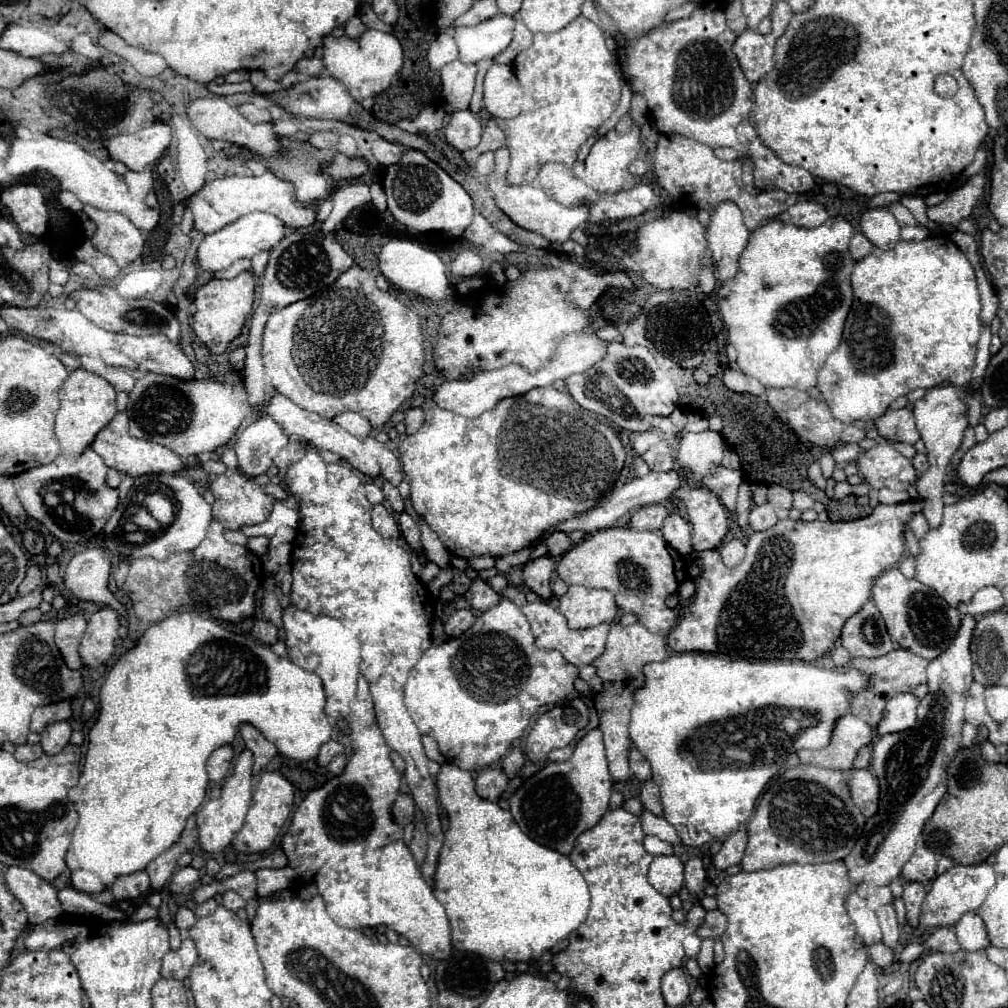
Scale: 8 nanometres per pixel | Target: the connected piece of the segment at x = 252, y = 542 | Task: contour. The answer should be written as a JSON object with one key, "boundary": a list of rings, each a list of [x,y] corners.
{"boundary":[[[251,537],[251,539],[247,541],[247,547],[249,547],[253,553],[257,553],[257,555],[265,555],[265,553],[269,551],[269,543],[271,543],[269,537]]]}

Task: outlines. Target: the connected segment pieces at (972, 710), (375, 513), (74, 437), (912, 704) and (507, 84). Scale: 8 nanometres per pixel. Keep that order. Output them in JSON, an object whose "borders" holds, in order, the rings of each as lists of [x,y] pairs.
{"borders":[[[[973,683],[969,691],[969,707],[965,707],[965,721],[971,725],[989,725],[991,719],[985,711],[985,687],[981,683]]],[[[381,503],[373,505],[371,517],[373,517],[373,527],[379,535],[383,535],[383,537],[397,537],[399,535],[395,519],[389,515],[389,511]]],[[[77,367],[75,371],[69,373],[65,383],[61,385],[59,399],[61,399],[61,407],[57,411],[55,435],[61,443],[63,455],[75,457],[93,441],[97,431],[117,415],[117,391],[107,379]]],[[[897,693],[893,699],[889,699],[883,719],[879,721],[879,727],[877,727],[879,735],[897,733],[897,731],[915,727],[917,705],[919,705],[919,699],[913,693]]],[[[493,63],[485,73],[483,91],[485,91],[485,107],[493,117],[513,119],[521,113],[519,105],[521,83],[517,83],[517,75],[513,75],[511,65]]]]}

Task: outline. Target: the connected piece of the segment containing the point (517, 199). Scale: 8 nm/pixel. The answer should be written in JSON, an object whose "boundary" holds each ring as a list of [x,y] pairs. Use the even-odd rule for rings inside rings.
{"boundary":[[[501,177],[489,179],[487,187],[493,193],[493,199],[497,203],[497,207],[519,227],[527,229],[527,231],[535,231],[539,235],[543,235],[547,241],[551,243],[563,243],[570,239],[570,234],[575,227],[584,227],[587,222],[587,207],[573,207],[567,209],[561,203],[549,199],[541,189],[535,189],[531,185],[511,185]]]}

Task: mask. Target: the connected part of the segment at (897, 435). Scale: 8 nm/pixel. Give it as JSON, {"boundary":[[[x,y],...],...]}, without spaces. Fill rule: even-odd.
{"boundary":[[[909,407],[887,409],[879,419],[875,419],[875,429],[881,437],[891,443],[903,441],[915,445],[919,441],[919,431],[915,429],[915,417]]]}

